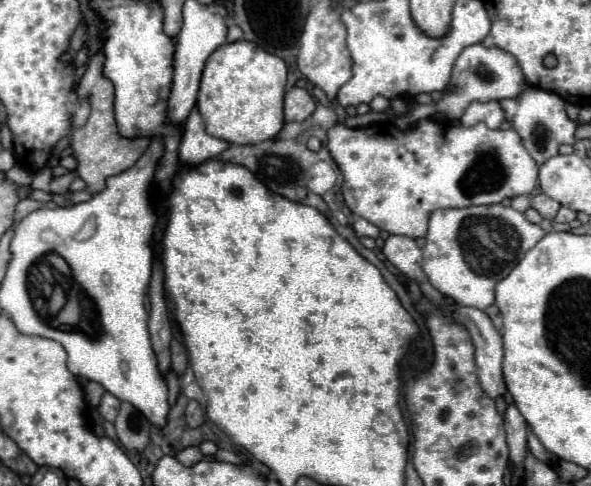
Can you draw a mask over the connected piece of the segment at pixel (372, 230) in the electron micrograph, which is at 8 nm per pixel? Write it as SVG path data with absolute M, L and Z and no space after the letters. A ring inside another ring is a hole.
M357 219L355 223L353 223L353 229L355 229L355 233L357 233L357 237L377 237L379 235L379 227L377 225L373 225L371 221L367 221L367 219Z

